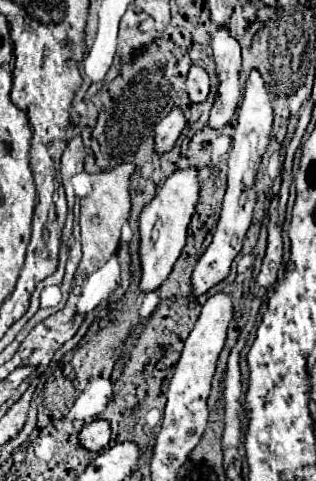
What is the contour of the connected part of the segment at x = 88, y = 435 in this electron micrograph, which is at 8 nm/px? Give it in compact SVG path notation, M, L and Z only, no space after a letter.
M95 419L93 423L85 425L79 435L79 445L87 451L101 451L109 445L111 439L111 423L105 419Z

